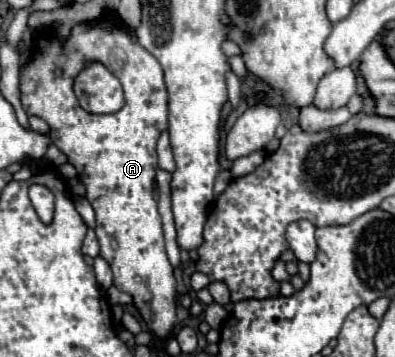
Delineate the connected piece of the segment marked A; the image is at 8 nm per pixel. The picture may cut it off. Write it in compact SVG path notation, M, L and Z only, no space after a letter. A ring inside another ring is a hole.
M113 20L77 24L65 44L61 44L55 36L37 36L33 60L21 68L21 104L27 114L37 114L51 126L51 142L63 150L69 162L77 168L79 178L87 188L87 200L97 214L95 232L101 244L101 258L109 262L115 286L133 296L137 310L159 340L169 338L169 332L177 321L176 279L173 266L165 254L161 216L153 198L157 168L155 144L161 130L167 128L167 90L159 62L139 46L137 38L121 22ZM91 60L103 62L121 80L121 84L125 84L125 106L115 114L89 114L79 106L73 94L73 78ZM55 68L61 68L63 74L55 76Z

